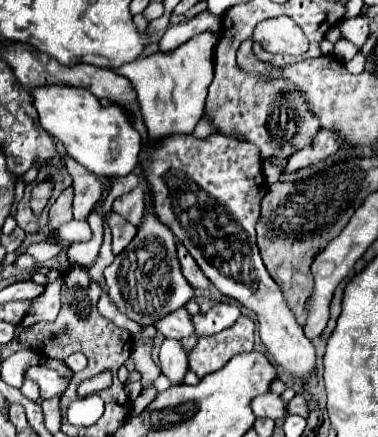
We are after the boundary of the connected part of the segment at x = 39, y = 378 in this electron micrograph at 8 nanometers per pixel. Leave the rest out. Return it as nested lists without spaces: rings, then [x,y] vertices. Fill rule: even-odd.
[[[33,364],[25,370],[25,378],[33,380],[39,384],[41,390],[41,398],[53,398],[57,394],[63,394],[67,390],[67,382],[51,368],[47,368],[45,364]]]

